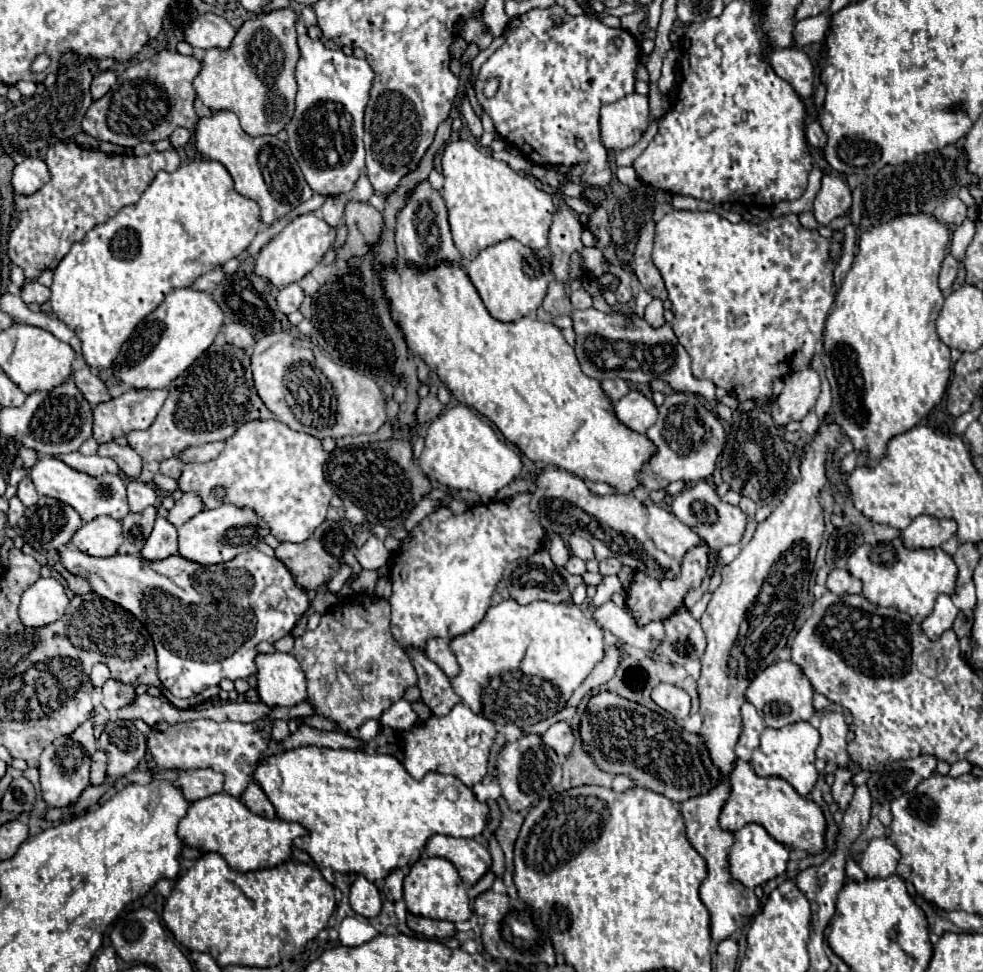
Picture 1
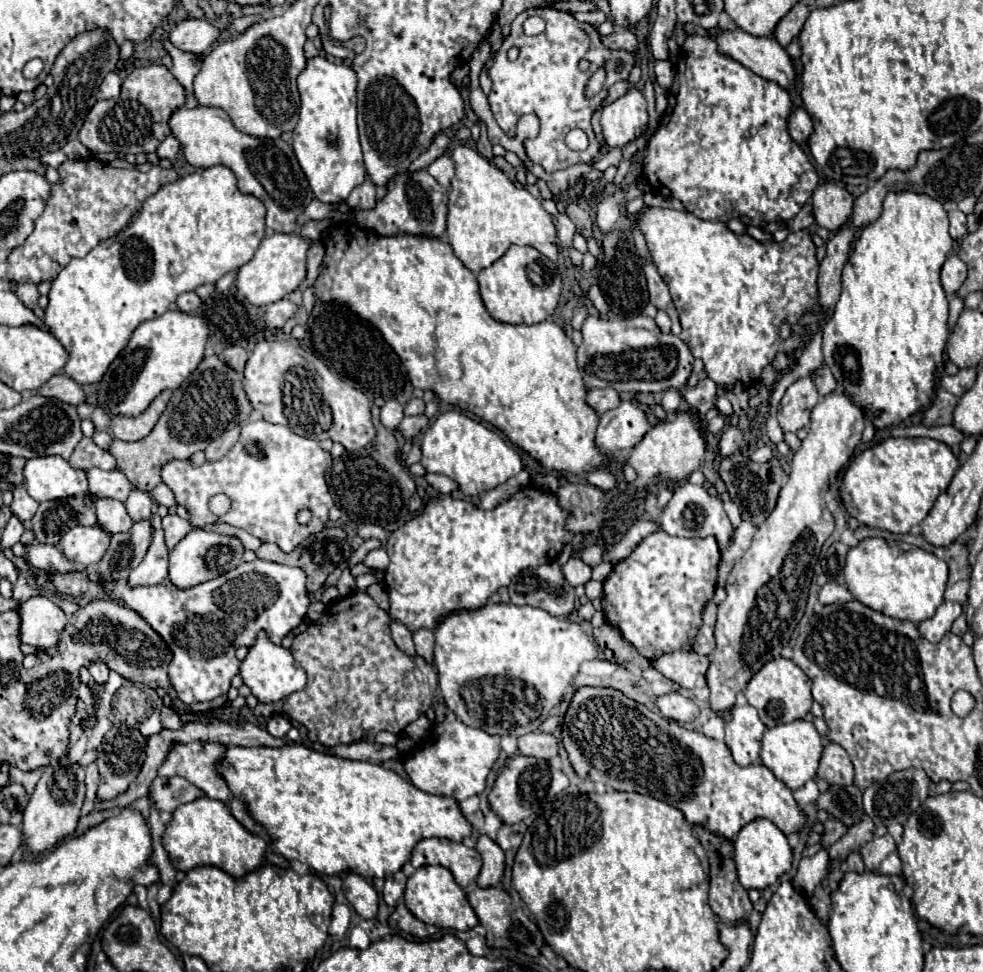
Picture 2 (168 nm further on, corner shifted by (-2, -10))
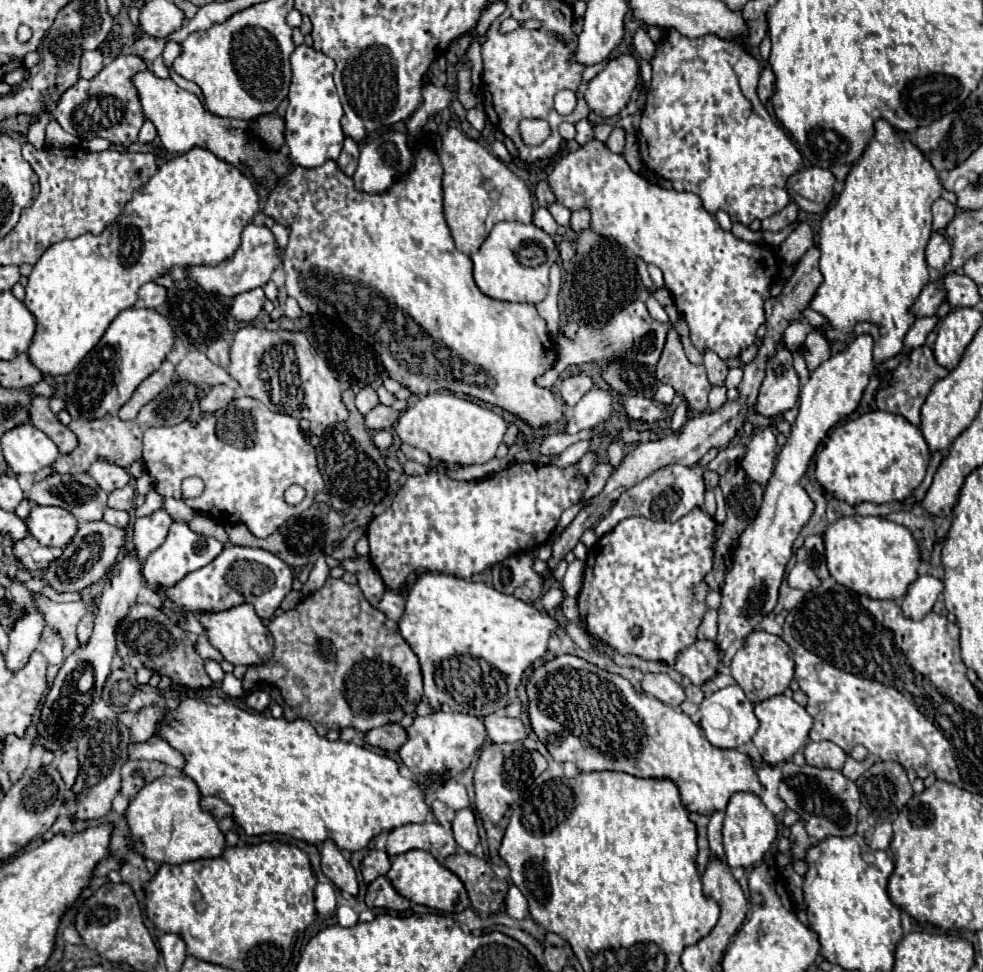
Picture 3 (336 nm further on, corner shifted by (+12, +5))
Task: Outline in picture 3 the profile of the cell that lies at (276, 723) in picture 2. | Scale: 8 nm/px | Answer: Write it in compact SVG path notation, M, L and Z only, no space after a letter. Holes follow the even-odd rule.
M251 691L247 697L245 697L245 705L249 707L249 709L255 709L255 711L263 711L263 709L267 709L269 707L269 695L265 693L265 691Z

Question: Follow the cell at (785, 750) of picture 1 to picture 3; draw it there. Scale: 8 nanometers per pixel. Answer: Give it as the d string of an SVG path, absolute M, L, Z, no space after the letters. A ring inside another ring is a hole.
M775 695L755 705L755 715L759 719L759 729L753 735L753 743L759 749L763 761L771 765L781 765L793 757L795 751L799 751L805 745L805 739L809 735L809 729L813 725L813 717L807 713L805 707L795 703L787 695Z

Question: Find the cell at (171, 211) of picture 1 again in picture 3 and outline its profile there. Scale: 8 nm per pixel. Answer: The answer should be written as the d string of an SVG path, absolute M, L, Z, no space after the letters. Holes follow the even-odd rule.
M193 147L187 153L167 161L125 205L125 211L101 233L85 233L51 245L33 265L25 287L25 305L37 321L33 341L27 349L31 363L45 375L57 377L71 373L77 363L99 343L109 323L137 301L137 289L149 283L173 265L219 265L235 253L241 243L241 231L259 211L255 183L239 167L215 157L209 149Z

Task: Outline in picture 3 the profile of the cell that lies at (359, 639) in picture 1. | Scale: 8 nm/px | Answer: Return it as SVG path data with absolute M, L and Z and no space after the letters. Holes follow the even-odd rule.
M327 579L319 591L305 597L297 607L275 617L267 627L275 641L273 657L261 665L247 667L243 677L244 691L250 692L259 681L277 685L285 699L285 717L311 721L315 731L323 737L331 729L353 727L359 733L367 733L385 723L399 723L407 713L413 713L415 703L419 705L423 699L423 679L417 655L405 645L397 623L389 621L385 613L375 609L365 599L359 585L349 585L341 579Z

